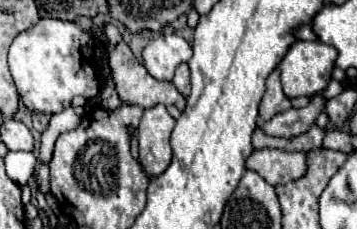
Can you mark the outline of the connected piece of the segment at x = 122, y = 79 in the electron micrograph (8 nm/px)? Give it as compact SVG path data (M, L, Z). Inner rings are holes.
M103 35L103 45L105 49L109 51L108 64L109 67L111 67L111 75L113 75L115 87L117 87L119 97L121 97L123 103L135 103L135 105L141 105L143 109L149 109L149 107L153 107L153 105L157 105L157 103L163 103L163 105L167 107L167 111L169 111L175 119L179 119L179 115L181 115L183 109L185 109L185 101L187 101L187 99L175 89L173 83L153 79L153 77L147 73L147 69L135 59L135 55L133 55L133 51L129 49L127 43L120 42L117 43L117 45L111 45L109 39Z

